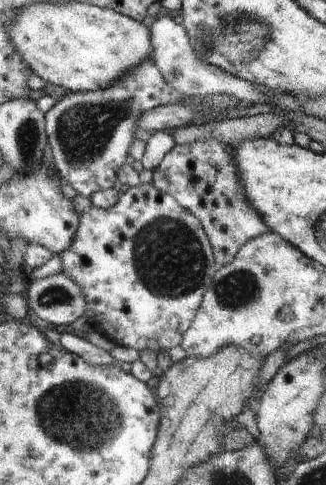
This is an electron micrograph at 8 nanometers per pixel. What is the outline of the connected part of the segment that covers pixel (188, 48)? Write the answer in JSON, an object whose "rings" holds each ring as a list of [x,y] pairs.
{"rings":[[[172,16],[156,17],[153,25],[149,28],[152,42],[151,59],[158,65],[164,81],[182,96],[201,95],[207,101],[207,97],[214,94],[234,95],[236,99],[246,101],[246,103],[271,103],[274,105],[271,98],[266,95],[267,90],[265,88],[259,88],[252,82],[202,61],[202,58],[194,53],[185,27],[176,23]]]}

